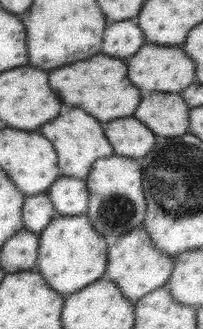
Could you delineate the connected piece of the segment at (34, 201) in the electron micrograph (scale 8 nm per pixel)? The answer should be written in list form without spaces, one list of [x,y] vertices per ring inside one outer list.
[[[46,193],[30,196],[25,200],[22,208],[24,229],[40,234],[57,215]]]

